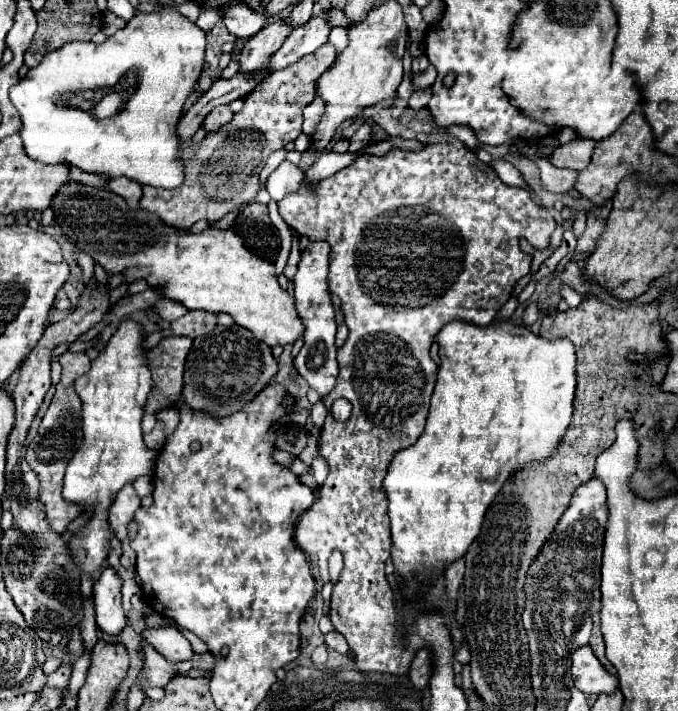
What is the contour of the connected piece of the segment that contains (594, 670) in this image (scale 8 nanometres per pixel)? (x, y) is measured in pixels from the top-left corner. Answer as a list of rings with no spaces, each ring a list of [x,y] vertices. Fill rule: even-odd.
[[[581,646],[573,652],[573,666],[571,666],[573,682],[583,694],[613,694],[619,680],[611,676],[601,662],[595,658],[589,646]]]

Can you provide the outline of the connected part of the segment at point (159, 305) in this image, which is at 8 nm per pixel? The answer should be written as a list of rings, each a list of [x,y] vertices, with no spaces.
[[[159,298],[159,300],[153,304],[153,308],[155,308],[157,314],[159,314],[163,320],[167,320],[167,322],[173,322],[175,318],[181,318],[181,316],[187,312],[185,306],[181,306],[179,302],[171,302],[171,300],[167,300],[167,298]]]

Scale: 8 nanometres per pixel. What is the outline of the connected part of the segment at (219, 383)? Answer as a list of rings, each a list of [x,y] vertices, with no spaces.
[[[219,326],[211,338],[195,338],[185,362],[181,400],[195,412],[205,412],[215,418],[231,416],[249,404],[277,374],[277,360],[271,348],[259,342],[241,326]]]

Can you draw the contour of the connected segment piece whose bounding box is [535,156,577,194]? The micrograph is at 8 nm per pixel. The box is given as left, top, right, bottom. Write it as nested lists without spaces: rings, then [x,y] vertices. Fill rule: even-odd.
[[[537,158],[535,162],[541,170],[541,184],[543,188],[547,188],[547,192],[553,194],[563,194],[567,190],[573,188],[577,172],[575,170],[567,170],[567,168],[555,168],[547,158]]]

